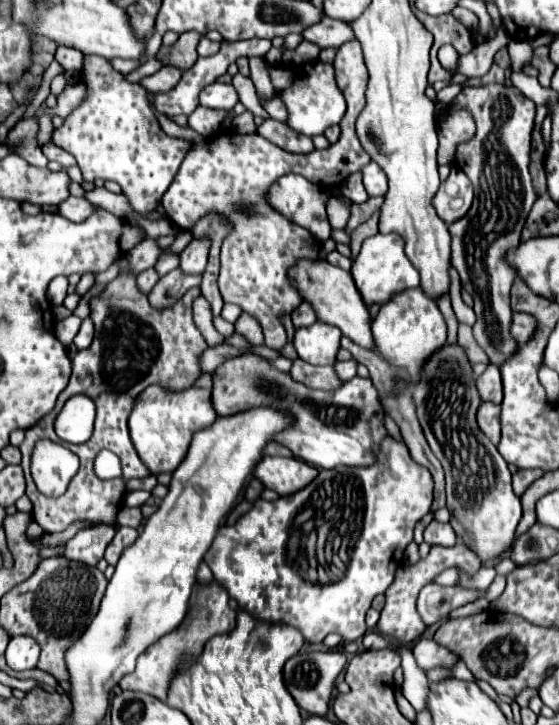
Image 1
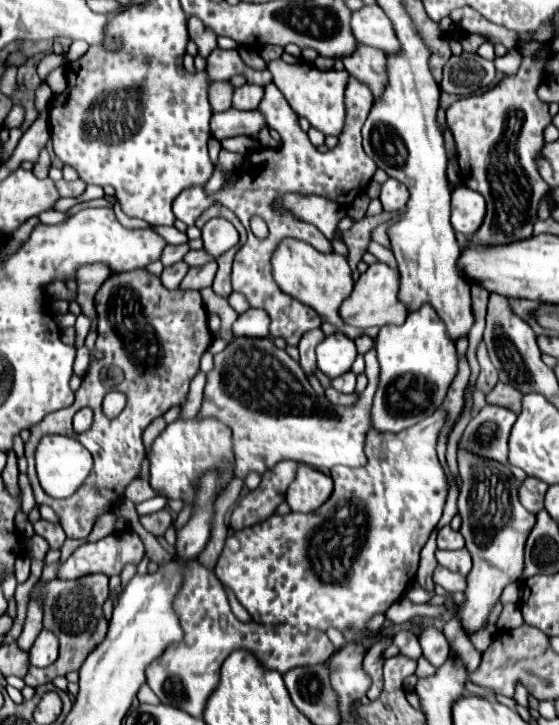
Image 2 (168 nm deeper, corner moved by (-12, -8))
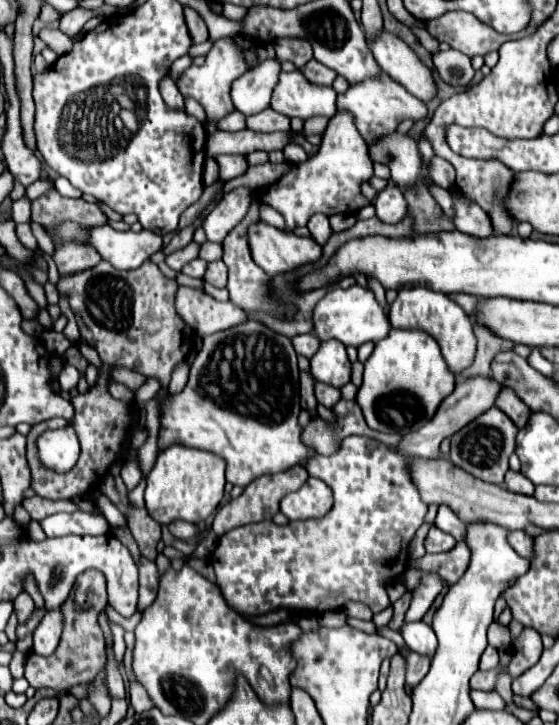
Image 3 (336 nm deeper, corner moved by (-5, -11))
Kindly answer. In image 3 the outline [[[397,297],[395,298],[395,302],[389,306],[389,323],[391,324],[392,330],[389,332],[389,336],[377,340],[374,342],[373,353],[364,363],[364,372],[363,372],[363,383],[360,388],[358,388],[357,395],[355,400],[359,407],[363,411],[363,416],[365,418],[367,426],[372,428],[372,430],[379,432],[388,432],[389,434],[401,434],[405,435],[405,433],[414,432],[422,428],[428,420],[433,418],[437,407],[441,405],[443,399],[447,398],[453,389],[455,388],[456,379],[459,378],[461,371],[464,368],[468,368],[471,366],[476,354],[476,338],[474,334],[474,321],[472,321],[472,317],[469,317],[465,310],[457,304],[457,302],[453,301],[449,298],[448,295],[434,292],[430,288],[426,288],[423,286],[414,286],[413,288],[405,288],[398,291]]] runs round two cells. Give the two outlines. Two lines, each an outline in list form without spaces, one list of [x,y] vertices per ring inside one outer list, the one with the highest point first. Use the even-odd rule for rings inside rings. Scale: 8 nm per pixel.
[[[414,286],[398,292],[395,302],[389,306],[392,329],[416,329],[432,335],[439,344],[447,367],[454,375],[459,376],[464,368],[471,366],[476,354],[475,322],[472,317],[448,295],[434,292],[430,288]]]
[[[392,329],[389,336],[374,342],[373,353],[364,363],[363,383],[358,388],[355,400],[363,411],[367,426],[379,432],[401,434],[422,428],[433,418],[437,407],[455,388],[458,375],[447,367],[439,344],[427,332],[416,329]]]

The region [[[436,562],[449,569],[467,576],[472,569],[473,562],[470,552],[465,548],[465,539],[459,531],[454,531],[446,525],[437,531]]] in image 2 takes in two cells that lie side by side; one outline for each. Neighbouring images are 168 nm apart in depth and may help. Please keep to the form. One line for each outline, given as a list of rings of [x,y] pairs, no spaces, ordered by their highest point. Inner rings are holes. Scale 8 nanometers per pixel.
[[[446,525],[437,531],[437,549],[457,550],[465,548],[465,539],[459,531],[454,531],[450,525]]]
[[[466,548],[457,550],[437,549],[435,558],[437,563],[449,569],[450,572],[458,572],[463,576],[467,576],[473,566],[470,552]]]

